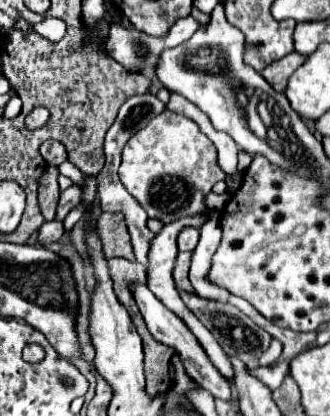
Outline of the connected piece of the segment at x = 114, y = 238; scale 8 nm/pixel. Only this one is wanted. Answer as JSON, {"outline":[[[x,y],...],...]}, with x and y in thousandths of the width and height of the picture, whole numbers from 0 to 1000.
{"outline":[[[312,510],[300,519],[300,563],[312,577],[318,620],[367,615],[367,620],[409,630],[391,558],[385,558],[385,543],[379,543],[379,529],[367,524],[367,514],[318,514]]]}

